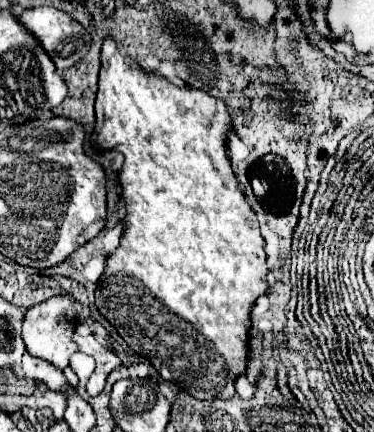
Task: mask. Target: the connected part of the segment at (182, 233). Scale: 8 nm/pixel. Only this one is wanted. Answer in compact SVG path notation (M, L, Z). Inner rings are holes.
M105 37L105 39L103 39L103 45L101 45L101 69L99 69L99 89L97 89L97 97L101 100L96 98L95 101L96 123L94 133L97 134L97 137L95 137L95 143L97 143L97 147L99 147L99 149L103 149L103 151L119 151L119 153L123 153L123 155L125 155L123 169L119 169L121 199L125 201L125 209L127 209L125 219L123 219L123 231L125 231L125 233L123 233L123 237L121 237L119 247L107 255L107 267L105 267L105 271L103 271L105 281L109 281L109 289L105 289L105 293L109 293L109 317L107 317L107 319L109 319L109 323L117 329L117 333L125 339L125 343L127 343L135 353L139 353L141 357L145 357L145 359L149 359L149 361L151 361L151 365L159 371L159 375L161 375L165 381L173 381L177 387L185 389L185 391L187 391L189 395L193 395L195 399L229 399L229 397L233 397L233 395L235 395L235 387L233 387L233 385L235 385L237 375L241 375L241 373L245 371L245 365L247 365L247 339L249 339L249 335L247 335L245 319L249 319L249 315L251 315L251 307L253 307L253 303L257 301L257 297L259 297L259 295L263 295L263 293L267 293L267 289L269 289L269 285L267 285L267 281L265 281L265 277L267 277L267 273L269 273L267 263L265 263L265 251L263 251L265 241L263 241L263 237L261 237L261 233L259 233L259 223L257 223L257 217L255 217L253 209L251 209L251 207L247 207L243 193L237 189L237 181L235 181L235 175L233 175L231 163L229 163L229 159L227 159L227 151L225 151L225 135L227 135L227 133L231 131L231 127L233 127L233 125L231 125L231 115L229 115L229 111L225 109L223 101L219 101L219 99L215 99L215 97L211 97L211 95L207 95L205 91L191 89L191 87L177 87L177 85L169 83L165 77L153 75L153 73L149 73L149 71L145 71L145 69L141 69L141 67L127 65L127 61L125 61L125 57L123 57L123 53L121 53L121 49L119 49L119 45L117 45L117 41L115 41L113 37Z

